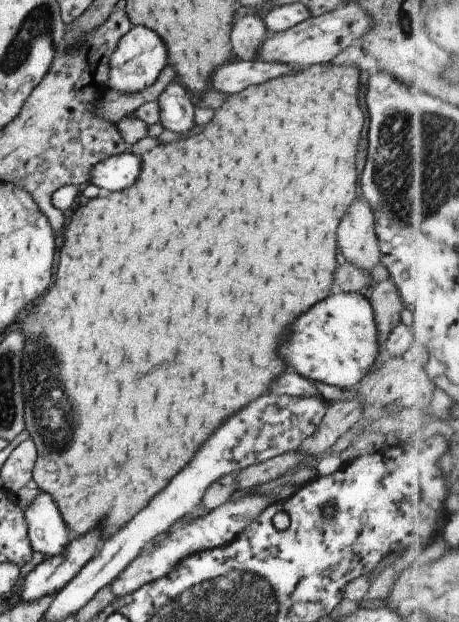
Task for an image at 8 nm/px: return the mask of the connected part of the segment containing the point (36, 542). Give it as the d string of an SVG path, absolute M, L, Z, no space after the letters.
M40 490L33 502L23 507L22 510L28 526L30 545L34 551L53 556L66 550L67 543L72 539L71 532L65 528L57 503L47 491Z

